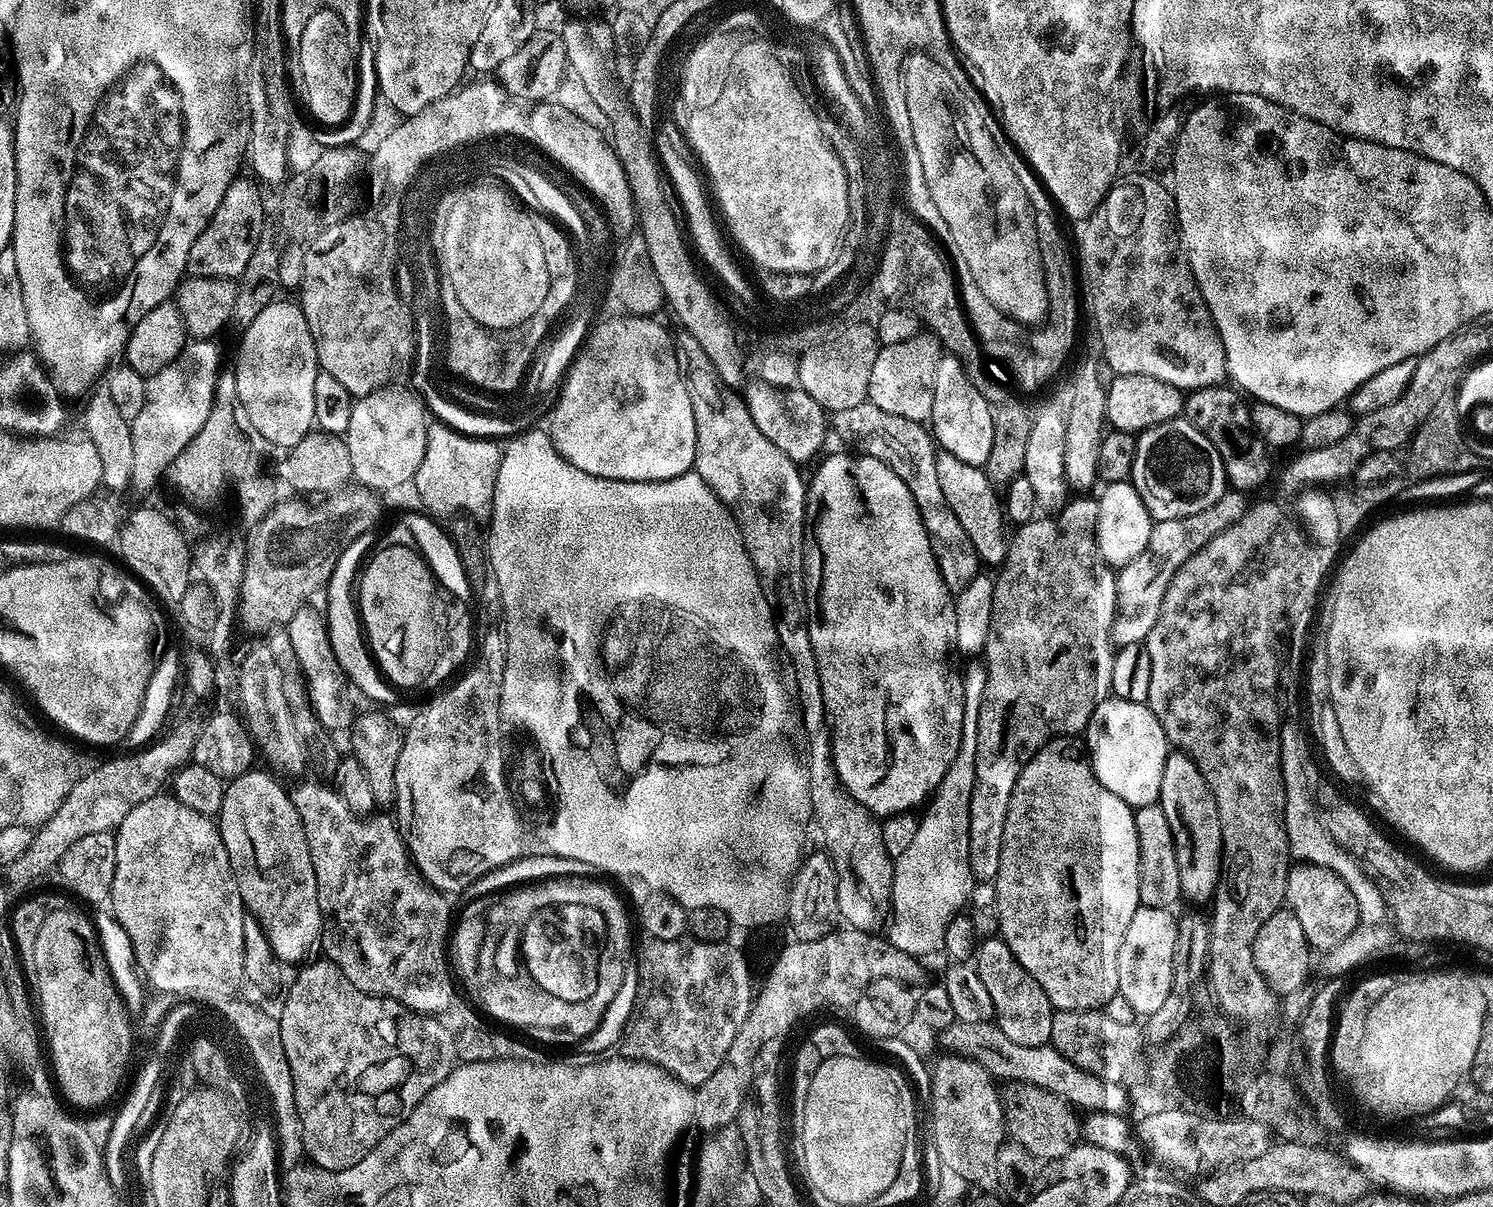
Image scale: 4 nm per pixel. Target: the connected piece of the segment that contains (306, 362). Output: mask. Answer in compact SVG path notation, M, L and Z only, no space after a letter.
M277 298L254 318L244 329L244 337L240 340L240 349L236 352L236 385L238 398L242 398L242 406L246 406L246 415L249 416L254 430L262 434L269 444L277 449L287 450L298 446L302 438L306 438L313 431L316 419L314 418L314 378L318 371L316 363L316 343L312 337L310 326L306 322L304 312L299 303L283 298Z

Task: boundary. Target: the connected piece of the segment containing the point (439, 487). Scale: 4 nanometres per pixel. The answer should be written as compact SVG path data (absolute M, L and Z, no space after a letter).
M429 423L426 454L422 454L422 466L418 466L414 481L414 489L429 509L424 508L437 517L463 514L480 522L487 521L492 514L494 482L501 455L501 445L495 439L466 436L444 423Z

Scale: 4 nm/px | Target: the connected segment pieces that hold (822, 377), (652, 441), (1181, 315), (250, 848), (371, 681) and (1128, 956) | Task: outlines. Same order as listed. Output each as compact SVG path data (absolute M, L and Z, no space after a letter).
M871 323L852 328L839 341L827 348L812 352L800 364L799 387L810 394L828 414L850 410L868 400L870 366L874 366L874 338L876 329Z
M620 314L617 320L600 320L600 332L592 336L590 346L580 354L576 364L576 372L572 372L572 380L568 380L568 392L564 392L564 404L559 404L560 412L550 412L547 417L546 431L552 439L556 452L570 462L570 466L578 466L578 470L586 470L586 474L594 474L598 478L611 480L633 480L634 482L650 482L651 480L669 480L693 471L696 463L696 431L694 430L694 406L690 402L690 394L686 394L686 386L682 382L682 374L678 370L676 350L673 337L656 321L656 318Z
M1132 176L1129 180L1117 179L1112 189L1106 194L1106 198L1083 221L1080 232L1080 256L1078 252L1078 272L1082 277L1082 284L1088 287L1088 300L1092 303L1092 314L1096 318L1096 326L1100 330L1100 344L1104 347L1102 360L1113 369L1115 375L1122 374L1146 374L1150 378L1158 378L1158 382L1170 382L1170 386L1181 390L1194 388L1209 388L1215 384L1224 384L1228 367L1226 366L1226 350L1222 346L1222 338L1214 326L1214 318L1194 282L1194 274L1186 262L1184 252L1180 249L1180 234L1176 231L1176 203L1172 197L1169 185L1152 176Z
M249 770L233 776L224 785L224 797L218 813L218 827L226 854L230 854L230 870L238 882L238 894L245 909L255 916L268 932L274 954L282 962L303 961L308 951L317 947L320 939L318 882L314 882L314 862L310 862L310 846L306 846L302 819L294 808L289 789L279 784L268 772Z
M374 530L363 531L344 548L335 563L334 570L324 587L326 594L326 610L324 609L325 624L330 638L330 646L334 652L335 660L345 679L366 697L386 706L397 701L397 691L383 678L379 667L375 663L371 651L367 646L363 634L362 622L359 618L356 598L352 590L353 580L356 578L360 563L376 543L377 533Z
M1141 907L1130 918L1130 926L1126 926L1126 938L1122 938L1122 946L1118 950L1118 994L1134 1006L1137 1017L1147 1018L1154 1010L1166 1002L1166 994L1170 992L1173 971L1173 955L1175 940L1181 929L1176 928L1173 913L1167 908Z

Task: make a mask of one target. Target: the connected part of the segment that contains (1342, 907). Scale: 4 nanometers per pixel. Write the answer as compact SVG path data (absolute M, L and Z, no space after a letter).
M1305 864L1295 865L1289 871L1284 897L1287 907L1297 915L1298 922L1305 931L1308 945L1313 951L1327 952L1334 949L1359 927L1360 911L1354 892L1329 868Z

